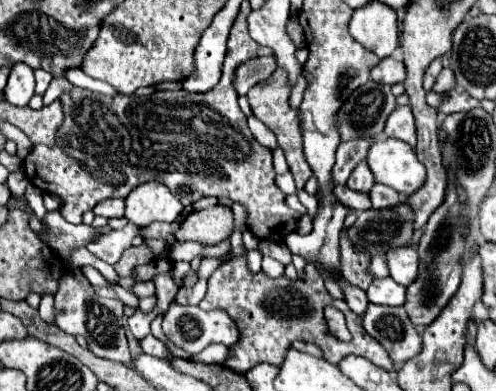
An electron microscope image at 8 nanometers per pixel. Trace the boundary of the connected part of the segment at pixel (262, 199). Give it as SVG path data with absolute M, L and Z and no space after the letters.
M249 1L241 3L239 15L231 27L229 43L227 43L227 55L223 63L222 75L219 85L207 93L187 93L183 89L177 91L155 91L147 97L135 97L135 95L117 95L107 97L101 93L91 93L87 89L73 89L71 93L61 95L65 121L57 131L57 143L55 147L33 147L33 151L23 161L27 179L39 187L45 193L53 193L63 203L59 207L59 213L71 221L81 223L83 213L93 209L99 201L107 197L127 197L127 193L145 181L157 179L165 183L183 205L195 203L201 197L229 197L233 201L239 201L247 207L249 219L247 227L253 231L259 239L273 237L273 231L277 225L281 225L289 217L289 233L297 227L299 215L291 211L285 205L285 193L277 189L273 183L275 171L271 163L271 151L255 141L247 127L247 117L241 113L237 103L237 91L233 85L235 71L241 63L249 61L251 57L261 55L273 55L271 49L261 47L255 43L247 31L247 15L251 13Z

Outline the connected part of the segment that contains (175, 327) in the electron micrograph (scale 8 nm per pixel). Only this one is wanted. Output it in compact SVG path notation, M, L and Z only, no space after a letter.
M175 301L169 305L169 311L163 317L163 333L171 339L173 345L181 347L189 355L201 353L211 343L233 345L239 337L239 331L237 331L237 327L233 327L233 319L227 315L227 311L219 311L219 309L203 311L203 309L191 307L191 305L179 305Z

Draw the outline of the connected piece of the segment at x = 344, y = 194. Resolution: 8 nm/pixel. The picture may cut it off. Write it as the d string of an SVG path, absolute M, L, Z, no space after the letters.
M337 185L333 189L333 193L339 199L339 203L343 203L351 211L365 211L365 209L371 207L371 201L369 201L367 193L357 193L357 191L353 191L345 185Z

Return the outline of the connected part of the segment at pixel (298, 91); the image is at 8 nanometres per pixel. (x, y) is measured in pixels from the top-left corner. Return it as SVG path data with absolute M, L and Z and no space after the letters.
M301 75L299 79L297 79L297 85L295 85L295 89L291 91L291 97L289 97L289 105L291 107L299 107L301 105L301 99L303 99L303 91L305 91L305 87L307 87L307 81L305 81L305 77Z

